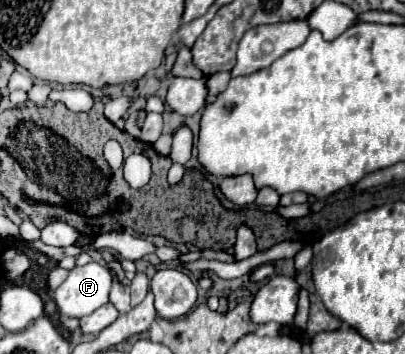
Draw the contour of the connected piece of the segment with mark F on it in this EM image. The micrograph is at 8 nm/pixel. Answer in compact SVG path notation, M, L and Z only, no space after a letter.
M93 261L75 267L65 283L53 293L53 299L63 315L85 317L109 301L111 283L111 271Z

